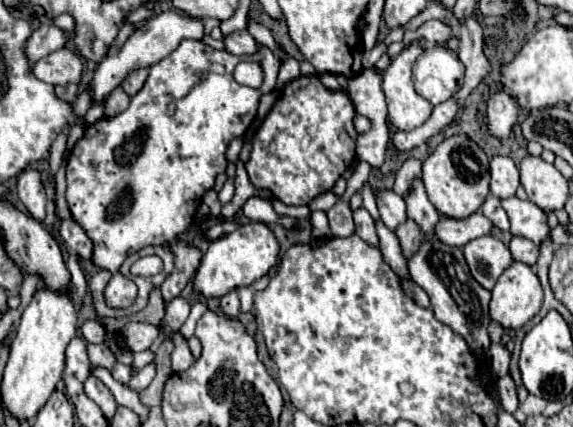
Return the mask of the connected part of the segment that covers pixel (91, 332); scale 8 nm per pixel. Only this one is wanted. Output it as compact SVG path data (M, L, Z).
M84 322L82 334L84 334L84 340L86 340L86 342L98 344L98 342L100 342L100 334L104 334L104 328L102 328L102 324L98 324L98 322Z

